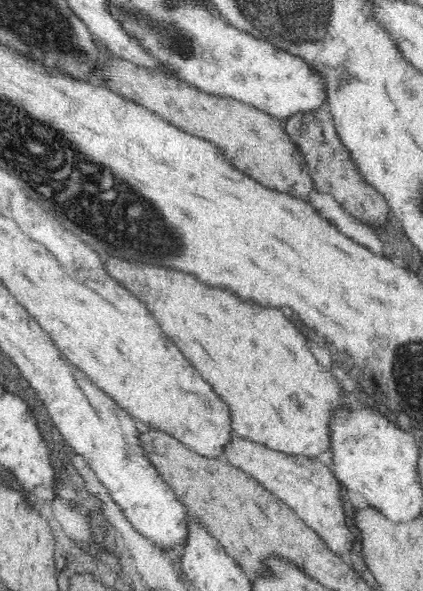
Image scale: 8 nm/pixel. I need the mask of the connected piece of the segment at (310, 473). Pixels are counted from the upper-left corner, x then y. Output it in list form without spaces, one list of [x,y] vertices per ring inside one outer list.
[[[236,434],[231,436],[231,441],[223,452],[225,459],[234,467],[240,468],[264,485],[266,490],[288,505],[309,528],[313,528],[330,551],[348,560],[357,537],[352,528],[346,524],[344,504],[339,489],[340,482],[318,458],[288,455]]]

